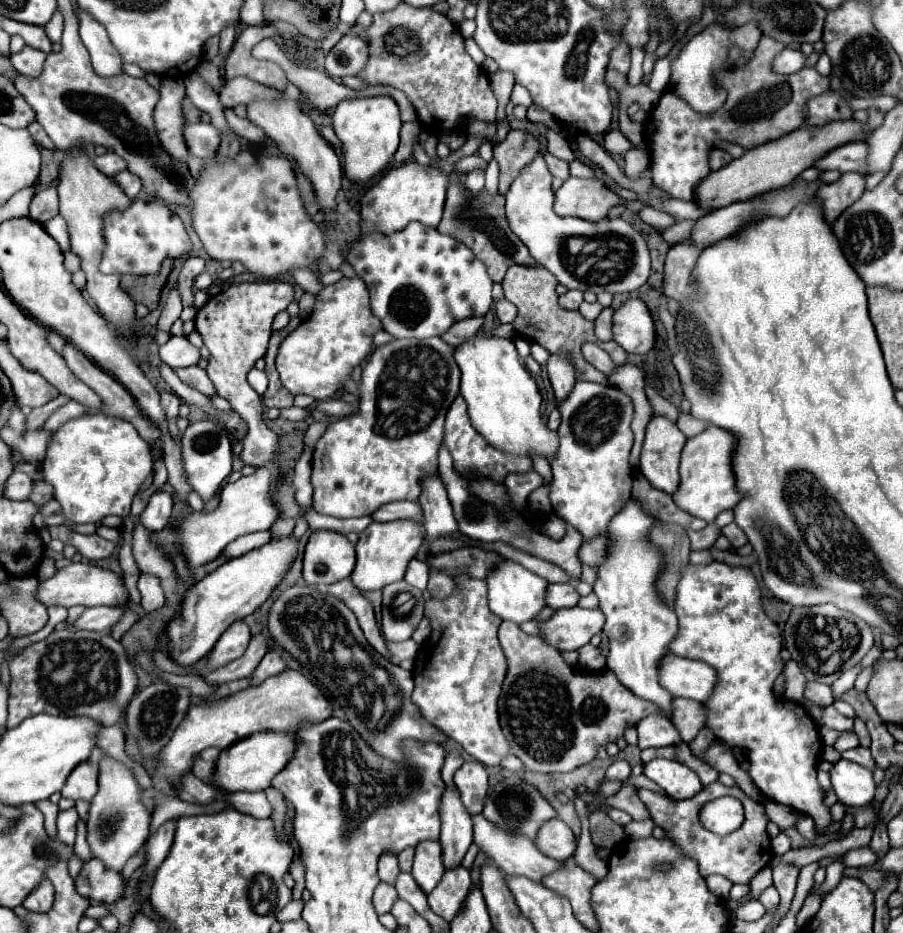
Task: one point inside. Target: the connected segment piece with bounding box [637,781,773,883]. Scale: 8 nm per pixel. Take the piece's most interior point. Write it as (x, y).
(741, 854)

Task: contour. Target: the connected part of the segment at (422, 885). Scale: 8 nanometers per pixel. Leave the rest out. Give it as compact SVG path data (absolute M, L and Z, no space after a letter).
M423 841L417 845L415 851L415 863L413 863L413 879L419 885L419 889L429 895L441 881L445 873L443 857L441 857L441 845L437 841Z

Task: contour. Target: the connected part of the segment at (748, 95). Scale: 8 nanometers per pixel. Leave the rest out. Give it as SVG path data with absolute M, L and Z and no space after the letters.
M761 37L753 59L743 71L721 71L717 83L729 93L727 103L713 115L695 113L683 99L673 93L663 93L659 105L651 111L647 125L649 155L653 167L653 183L669 195L693 201L695 187L711 173L709 153L715 141L737 143L745 149L757 147L765 141L783 137L799 129L805 121L803 109L809 97L821 95L829 89L829 79L815 73L815 69L801 69L793 75L777 75L771 71L773 57L783 49L771 37Z

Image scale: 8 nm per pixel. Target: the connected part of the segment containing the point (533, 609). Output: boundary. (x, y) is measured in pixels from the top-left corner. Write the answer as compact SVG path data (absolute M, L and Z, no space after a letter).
M511 559L499 561L491 569L491 573L487 573L485 581L487 581L487 589L489 589L489 593L487 593L489 609L495 615L499 615L503 621L513 621L513 623L521 625L525 621L531 621L543 609L543 593L545 593L547 581Z

